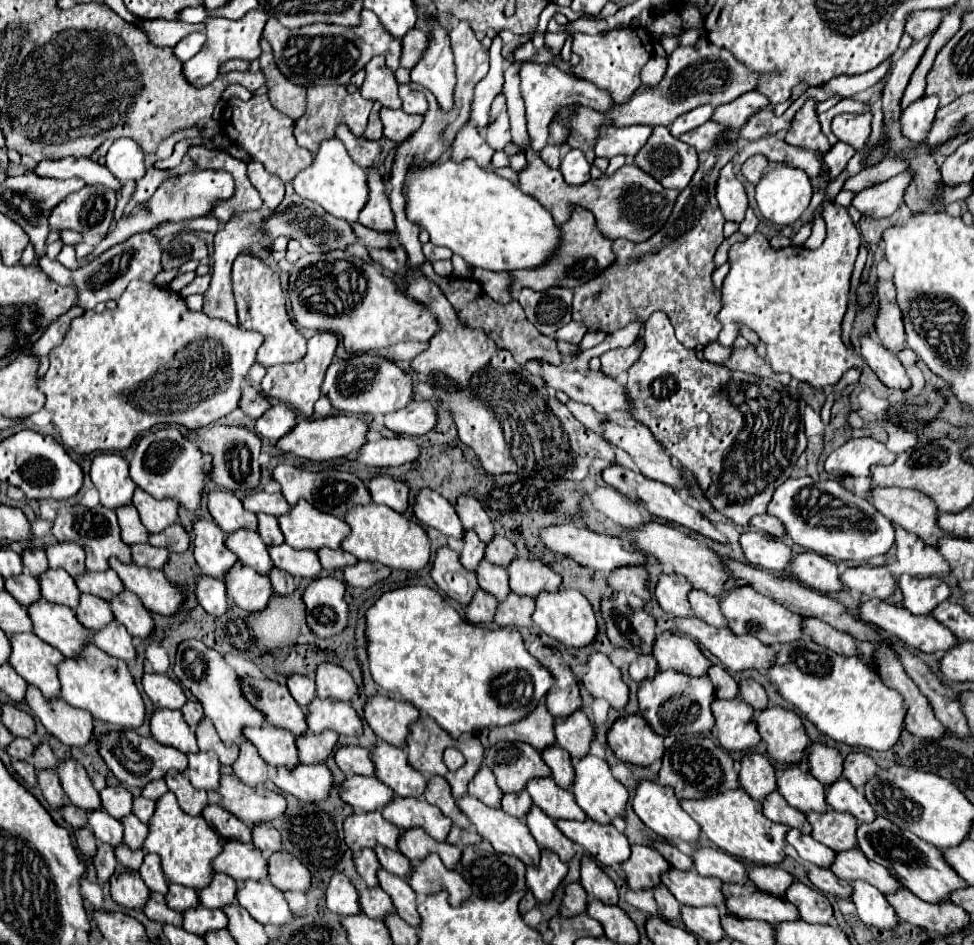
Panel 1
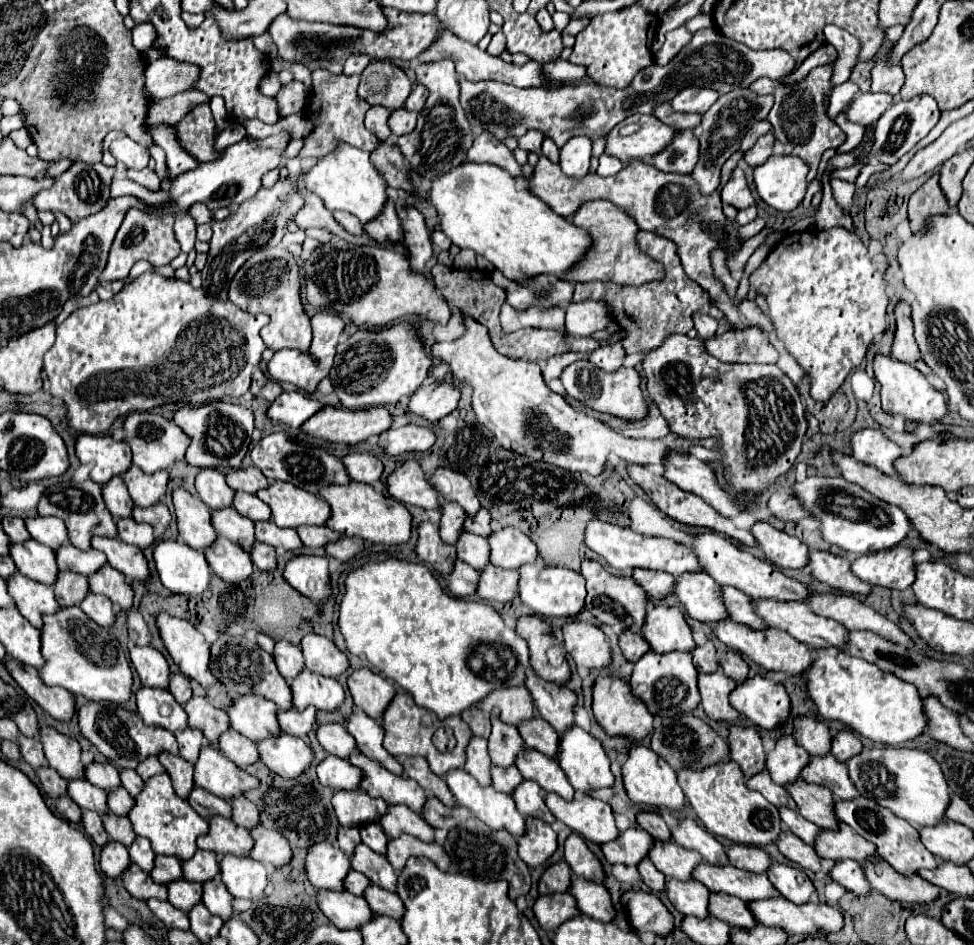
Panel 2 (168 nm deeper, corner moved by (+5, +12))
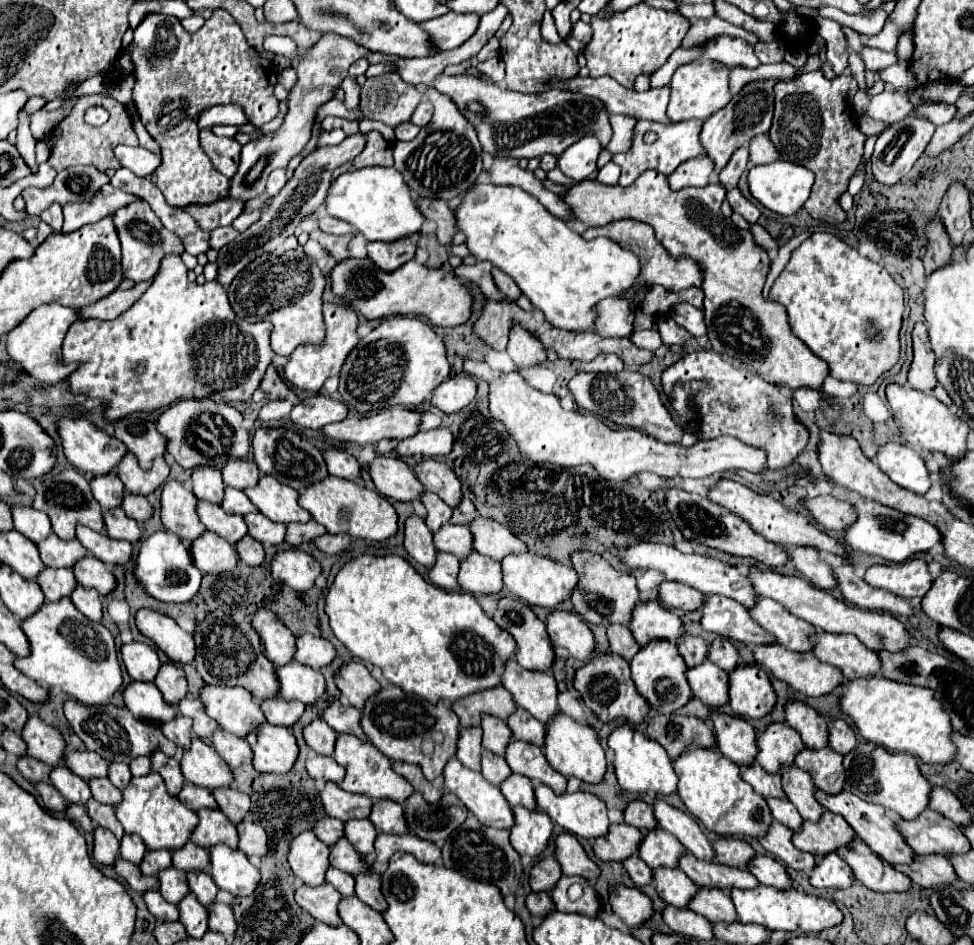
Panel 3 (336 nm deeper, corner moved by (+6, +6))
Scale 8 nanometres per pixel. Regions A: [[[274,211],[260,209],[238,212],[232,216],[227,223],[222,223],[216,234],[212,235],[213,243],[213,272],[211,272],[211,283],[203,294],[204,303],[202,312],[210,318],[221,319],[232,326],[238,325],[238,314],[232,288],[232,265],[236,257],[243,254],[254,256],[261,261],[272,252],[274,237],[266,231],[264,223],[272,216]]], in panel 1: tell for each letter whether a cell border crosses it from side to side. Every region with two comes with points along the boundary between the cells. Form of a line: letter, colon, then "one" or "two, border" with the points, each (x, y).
A: one

